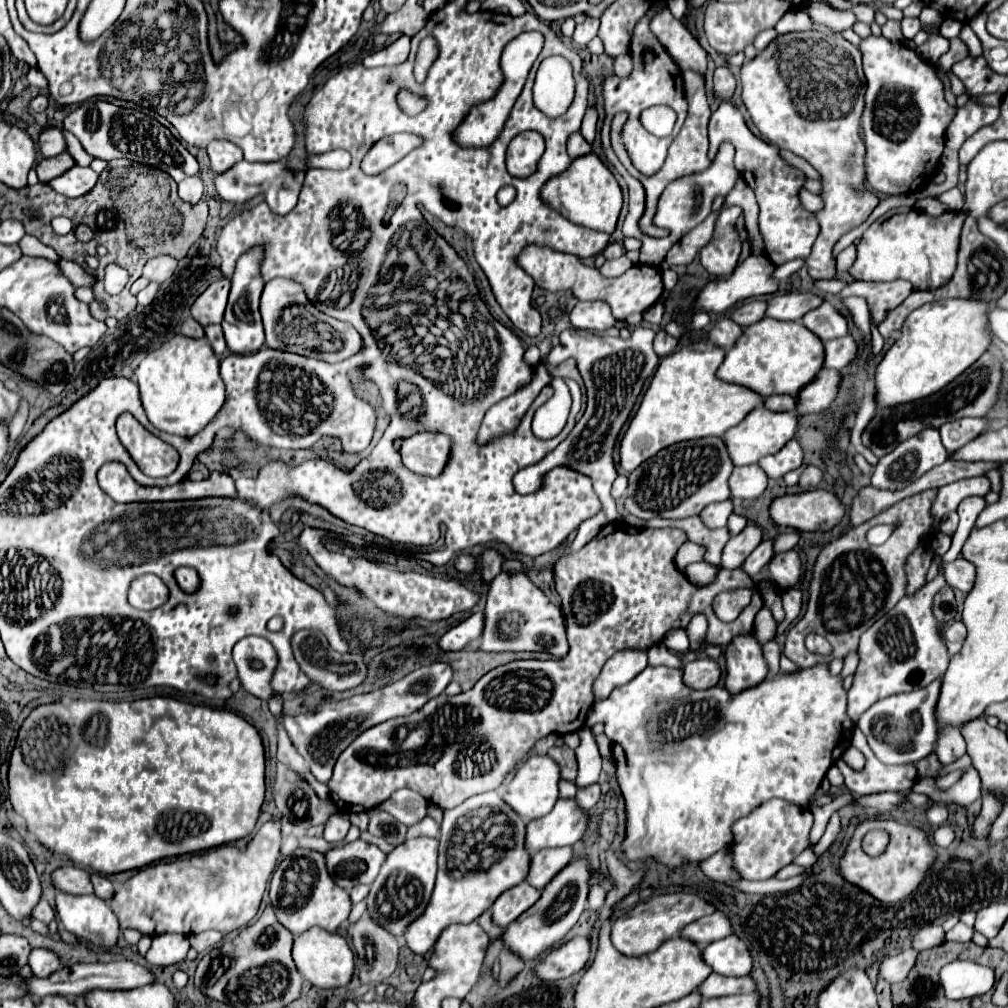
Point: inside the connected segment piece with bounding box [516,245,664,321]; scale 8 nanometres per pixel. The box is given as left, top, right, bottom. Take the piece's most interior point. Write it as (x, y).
(639, 287)

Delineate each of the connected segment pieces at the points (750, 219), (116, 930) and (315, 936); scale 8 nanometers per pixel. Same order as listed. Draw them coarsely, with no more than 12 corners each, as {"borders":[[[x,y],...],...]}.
{"borders":[[[744,179],[724,205],[742,207],[752,253],[764,255],[758,229],[758,203]],[[56,893],[66,931],[98,947],[120,937],[116,913],[96,895]],[[312,927],[294,937],[306,981],[332,989],[350,981],[354,953],[338,933]]]}

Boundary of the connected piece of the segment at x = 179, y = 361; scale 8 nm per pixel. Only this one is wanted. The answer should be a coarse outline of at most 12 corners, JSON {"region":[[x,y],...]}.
{"region":[[174,335],[134,375],[156,429],[192,437],[224,403],[206,339]]}

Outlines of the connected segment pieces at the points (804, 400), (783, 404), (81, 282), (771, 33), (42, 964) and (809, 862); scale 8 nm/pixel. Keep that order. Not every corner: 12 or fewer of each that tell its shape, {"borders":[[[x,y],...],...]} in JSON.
{"borders":[[[822,369],[798,395],[798,413],[828,409],[840,389],[840,371]],[[770,395],[766,407],[772,411],[794,411],[794,395]],[[62,259],[62,273],[74,287],[94,287],[96,279],[78,263]],[[776,29],[762,31],[754,47],[756,51],[764,51],[778,37]],[[32,949],[28,965],[36,977],[62,967],[50,949]],[[810,848],[794,859],[793,864],[811,867],[817,857]]]}

